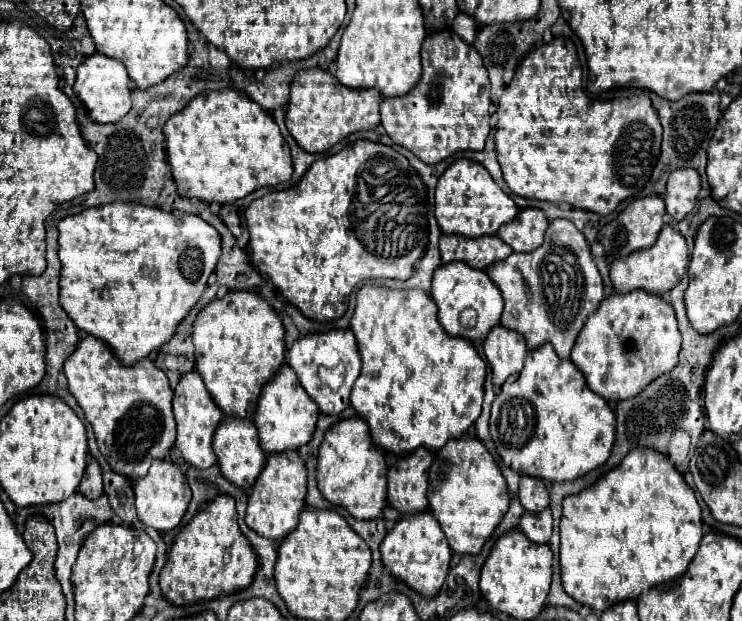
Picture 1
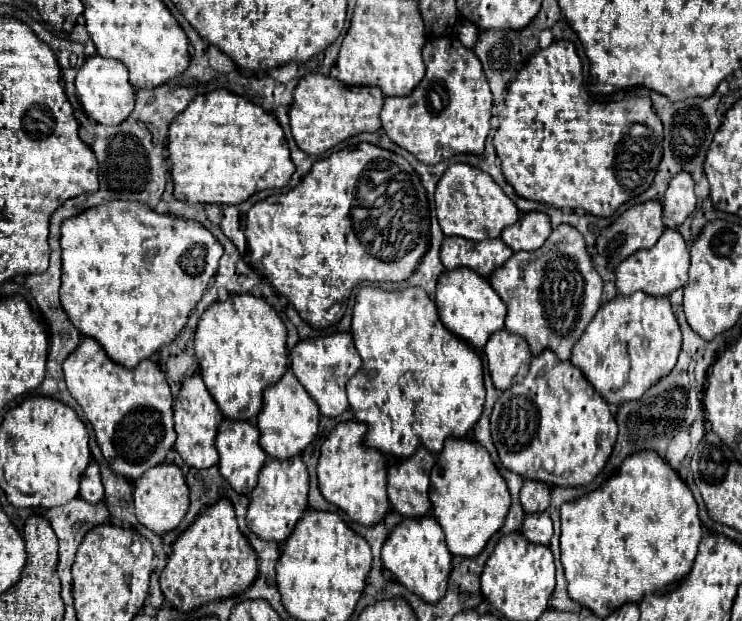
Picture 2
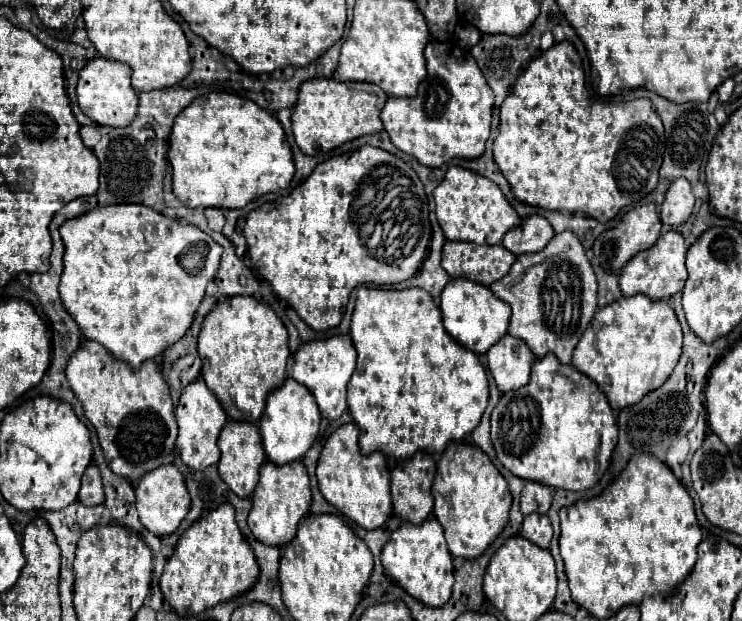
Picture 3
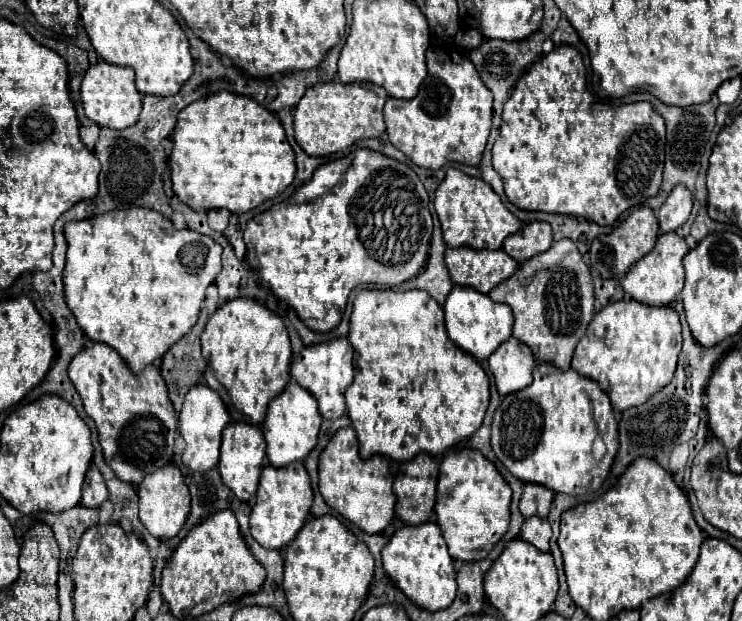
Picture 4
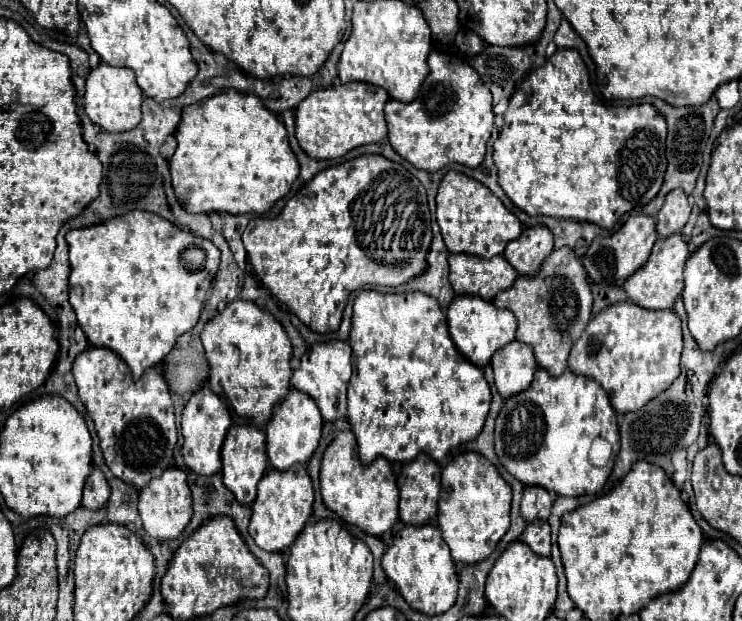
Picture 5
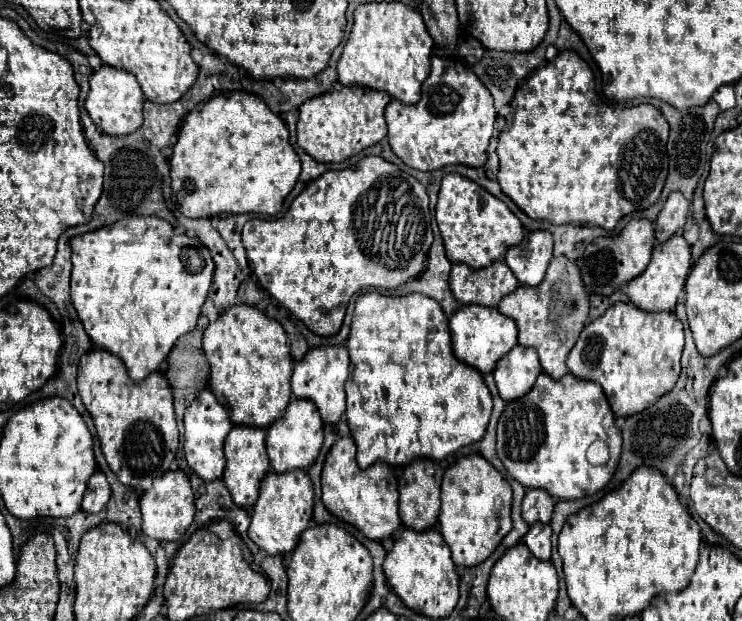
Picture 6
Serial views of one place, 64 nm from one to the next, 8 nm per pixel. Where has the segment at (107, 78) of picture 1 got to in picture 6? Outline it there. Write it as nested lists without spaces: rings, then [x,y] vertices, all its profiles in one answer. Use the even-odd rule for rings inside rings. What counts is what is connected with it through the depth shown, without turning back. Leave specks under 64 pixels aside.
[[[102,66],[90,76],[90,92],[86,98],[86,110],[92,122],[106,134],[130,134],[142,126],[142,102],[144,94],[134,78],[134,74],[126,70],[118,70],[112,66]]]

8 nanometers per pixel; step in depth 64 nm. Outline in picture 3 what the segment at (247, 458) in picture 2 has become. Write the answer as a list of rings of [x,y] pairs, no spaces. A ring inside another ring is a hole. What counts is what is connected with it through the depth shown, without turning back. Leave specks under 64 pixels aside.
[[[228,420],[220,432],[218,448],[222,452],[222,458],[218,462],[218,472],[222,480],[232,488],[234,494],[238,494],[240,498],[248,498],[258,484],[258,470],[266,462],[266,454],[262,452],[262,438],[260,438],[258,428],[250,422]]]

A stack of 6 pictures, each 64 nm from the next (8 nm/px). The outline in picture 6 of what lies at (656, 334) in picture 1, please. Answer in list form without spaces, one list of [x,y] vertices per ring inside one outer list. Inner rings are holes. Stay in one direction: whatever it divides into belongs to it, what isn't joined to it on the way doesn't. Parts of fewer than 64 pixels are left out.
[[[618,302],[582,330],[568,354],[568,370],[598,382],[616,416],[632,416],[674,388],[682,348],[684,328],[674,312],[644,312],[634,304]]]

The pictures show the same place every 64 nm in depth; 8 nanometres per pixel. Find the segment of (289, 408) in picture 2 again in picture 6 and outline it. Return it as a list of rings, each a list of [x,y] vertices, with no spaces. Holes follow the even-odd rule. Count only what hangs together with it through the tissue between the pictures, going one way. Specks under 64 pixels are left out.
[[[292,398],[284,414],[266,432],[266,448],[268,448],[268,456],[270,456],[270,464],[274,472],[286,472],[292,468],[308,468],[318,456],[322,448],[322,440],[324,440],[322,418],[316,404],[312,400]]]

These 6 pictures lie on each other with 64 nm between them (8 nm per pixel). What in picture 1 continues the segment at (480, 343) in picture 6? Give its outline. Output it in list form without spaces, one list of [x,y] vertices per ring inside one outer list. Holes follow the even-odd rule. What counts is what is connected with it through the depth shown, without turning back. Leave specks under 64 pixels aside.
[[[450,262],[450,264],[438,266],[434,270],[434,276],[432,276],[430,296],[438,306],[438,320],[440,320],[442,328],[450,336],[462,336],[468,340],[484,340],[488,330],[500,322],[500,314],[504,308],[504,300],[500,296],[498,286],[486,276],[484,270],[472,268],[466,262]],[[468,306],[478,312],[478,324],[474,328],[462,330],[458,324],[458,314],[462,308],[468,308]]]

